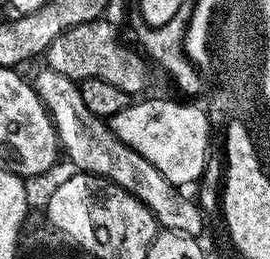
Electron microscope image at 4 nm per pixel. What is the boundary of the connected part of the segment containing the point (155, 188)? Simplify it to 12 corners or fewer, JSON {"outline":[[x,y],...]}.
{"outline":[[32,79],[75,172],[135,195],[168,231],[204,212],[110,124],[75,80]]}

